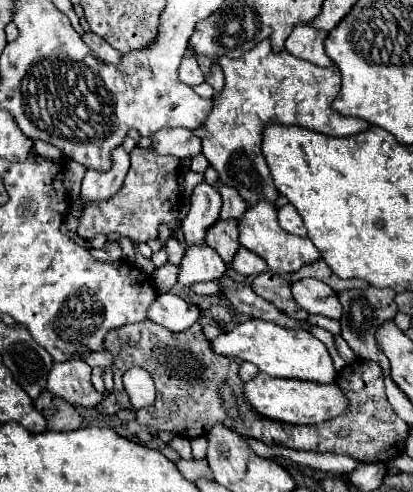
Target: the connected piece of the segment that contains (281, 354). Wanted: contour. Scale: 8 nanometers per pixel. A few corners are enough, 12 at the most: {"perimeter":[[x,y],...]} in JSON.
{"perimeter":[[250,319],[212,339],[216,355],[270,377],[328,385],[328,347],[304,329]]}

